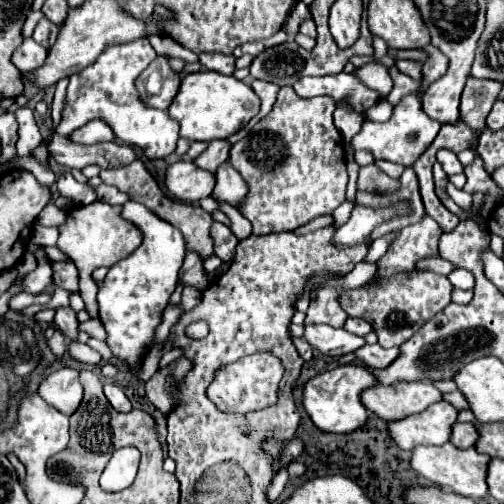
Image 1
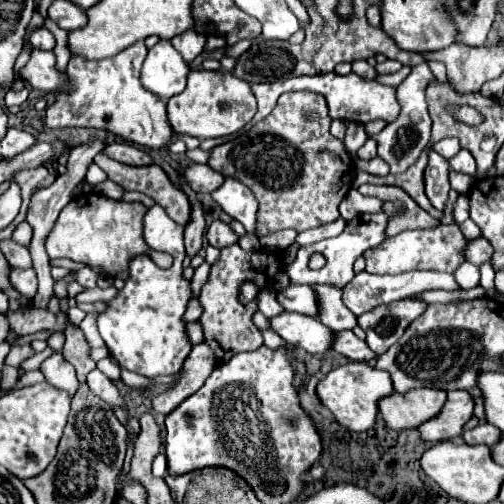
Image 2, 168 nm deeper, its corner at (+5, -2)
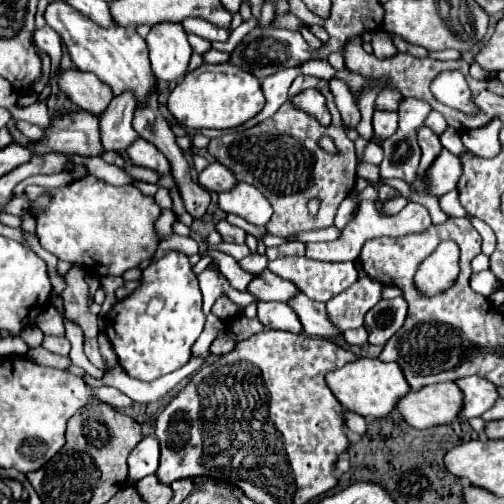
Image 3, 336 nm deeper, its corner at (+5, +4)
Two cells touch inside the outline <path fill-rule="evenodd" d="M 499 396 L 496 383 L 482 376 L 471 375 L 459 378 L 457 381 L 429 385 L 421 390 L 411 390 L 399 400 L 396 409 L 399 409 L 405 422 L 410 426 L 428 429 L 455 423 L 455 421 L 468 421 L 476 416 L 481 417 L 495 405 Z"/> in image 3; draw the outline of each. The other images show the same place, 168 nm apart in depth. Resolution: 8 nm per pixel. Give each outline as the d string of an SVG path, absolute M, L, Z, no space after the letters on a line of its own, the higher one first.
M464 376L456 384L464 395L462 415L458 417L458 421L481 417L495 405L500 396L496 383L482 376Z
M449 381L409 391L396 409L410 426L428 429L458 421L463 401L463 392L456 381Z

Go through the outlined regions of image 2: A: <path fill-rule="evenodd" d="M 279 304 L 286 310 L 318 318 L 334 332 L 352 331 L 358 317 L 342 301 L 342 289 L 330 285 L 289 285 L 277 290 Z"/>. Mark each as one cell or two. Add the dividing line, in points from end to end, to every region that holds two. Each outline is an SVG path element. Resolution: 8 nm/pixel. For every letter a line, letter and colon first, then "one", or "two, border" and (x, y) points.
A: two, border (312, 285), (318, 298), (318, 317)

